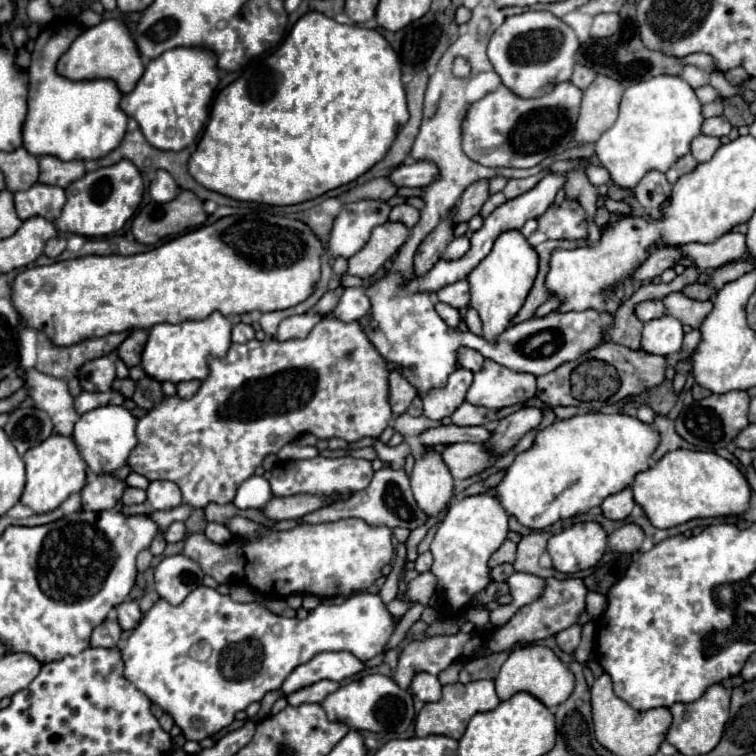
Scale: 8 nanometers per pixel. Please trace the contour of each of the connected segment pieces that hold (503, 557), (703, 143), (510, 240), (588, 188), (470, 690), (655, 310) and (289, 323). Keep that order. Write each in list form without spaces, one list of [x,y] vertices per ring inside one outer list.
[[[506,539],[500,549],[496,549],[496,553],[492,553],[488,565],[490,567],[496,567],[496,565],[502,565],[502,563],[512,563],[516,557],[516,543],[512,543],[510,539]]]
[[[698,135],[694,141],[692,141],[692,155],[696,161],[708,161],[716,149],[720,147],[720,139],[718,137],[710,137],[710,135]]]
[[[520,231],[502,233],[494,241],[492,251],[476,265],[476,269],[472,269],[472,273],[468,275],[468,283],[472,289],[470,307],[478,311],[484,323],[482,337],[486,341],[496,341],[496,337],[504,329],[508,329],[512,317],[520,311],[520,305],[524,305],[524,297],[532,287],[536,273],[538,273],[538,253]]]
[[[570,169],[570,171],[566,171],[566,185],[564,185],[564,189],[566,189],[566,197],[576,199],[586,209],[588,239],[590,241],[598,241],[600,239],[600,229],[594,223],[598,189],[588,181],[588,175],[582,169]]]
[[[472,681],[472,683],[452,683],[442,687],[442,699],[436,703],[426,703],[422,711],[416,717],[416,735],[426,737],[426,735],[448,735],[452,739],[460,739],[466,731],[468,721],[472,715],[482,713],[482,711],[492,711],[500,705],[500,699],[494,691],[494,681]]]
[[[642,301],[640,305],[636,305],[636,317],[640,321],[652,321],[652,319],[658,319],[664,315],[664,305],[662,301]]]
[[[310,313],[296,315],[296,317],[286,317],[286,319],[278,325],[276,339],[278,339],[278,341],[304,339],[320,319],[322,319],[322,315],[310,315]]]

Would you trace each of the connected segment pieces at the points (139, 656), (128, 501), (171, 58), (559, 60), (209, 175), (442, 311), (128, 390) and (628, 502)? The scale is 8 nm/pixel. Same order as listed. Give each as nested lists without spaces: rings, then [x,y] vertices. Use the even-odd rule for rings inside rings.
[[[198,585],[176,607],[164,599],[154,603],[132,635],[120,645],[120,651],[126,665],[126,679],[146,693],[152,703],[170,713],[186,739],[202,741],[228,727],[238,711],[244,711],[250,703],[260,701],[268,691],[278,691],[292,669],[308,663],[314,655],[324,651],[350,651],[360,661],[368,661],[384,651],[392,631],[394,619],[380,595],[374,593],[358,593],[340,605],[320,603],[306,619],[288,619],[268,611],[260,599],[252,603],[236,603],[228,595],[220,595],[216,589]],[[194,717],[204,719],[200,729],[192,727]]]
[[[126,487],[124,495],[122,495],[122,505],[136,505],[136,503],[144,503],[146,501],[146,491],[142,489],[134,489],[134,487]]]
[[[180,47],[152,59],[132,93],[120,101],[120,109],[134,117],[146,137],[158,149],[180,151],[190,147],[208,119],[208,105],[218,85],[218,65],[212,51]]]
[[[526,11],[508,17],[502,27],[494,31],[488,43],[488,59],[502,83],[520,97],[542,97],[554,89],[556,83],[568,81],[574,69],[574,55],[580,41],[572,27],[550,11]]]
[[[310,11],[296,21],[292,31],[284,39],[284,43],[272,55],[268,55],[264,59],[264,65],[268,67],[268,77],[248,79],[248,71],[246,71],[240,79],[236,79],[234,83],[224,87],[212,103],[210,121],[204,129],[204,135],[202,135],[196,151],[192,153],[192,157],[188,161],[190,175],[210,191],[222,193],[222,195],[238,199],[238,201],[256,201],[256,203],[264,203],[264,205],[294,205],[294,203],[314,199],[318,195],[324,195],[330,189],[346,185],[346,183],[358,179],[360,175],[364,175],[372,165],[376,165],[386,155],[396,133],[408,121],[400,58],[390,47],[390,43],[376,29],[366,29],[360,25],[342,25],[318,11]]]
[[[436,303],[436,311],[438,311],[438,315],[450,325],[450,327],[458,327],[460,325],[460,321],[462,321],[462,317],[460,317],[460,311],[458,309],[454,309],[454,307],[450,307],[450,305],[446,305],[446,303]]]
[[[128,377],[128,379],[114,379],[114,383],[112,383],[112,389],[116,389],[116,391],[120,391],[124,397],[132,397],[132,393],[134,393],[134,381]]]
[[[626,487],[622,489],[620,493],[614,493],[610,497],[606,497],[602,501],[602,513],[612,519],[612,521],[622,521],[626,519],[630,513],[632,513],[632,507],[634,507],[634,497],[632,497],[632,489]]]

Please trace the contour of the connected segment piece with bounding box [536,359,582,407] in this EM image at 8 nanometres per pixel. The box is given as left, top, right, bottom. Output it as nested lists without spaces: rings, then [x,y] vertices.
[[[582,359],[564,363],[558,369],[554,369],[552,373],[540,375],[536,397],[548,407],[554,407],[554,405],[562,405],[562,407],[574,405],[576,407],[576,399],[570,395],[570,373],[576,365],[580,365],[580,361]]]

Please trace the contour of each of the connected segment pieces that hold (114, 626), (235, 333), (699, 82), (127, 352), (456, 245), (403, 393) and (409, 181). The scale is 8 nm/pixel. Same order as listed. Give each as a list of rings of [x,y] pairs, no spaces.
[[[106,619],[102,621],[94,631],[92,631],[92,645],[94,647],[116,647],[120,641],[120,625],[116,619]]]
[[[238,323],[238,325],[232,329],[232,341],[234,341],[234,343],[246,343],[246,341],[252,341],[252,339],[254,339],[254,329],[252,329],[252,325]]]
[[[686,65],[686,67],[684,67],[684,71],[682,71],[682,79],[684,79],[692,89],[698,89],[698,87],[708,85],[710,75],[708,75],[706,71],[702,71],[702,69],[698,69],[698,67],[694,67],[694,65]]]
[[[134,329],[130,337],[118,347],[118,357],[128,365],[140,365],[140,357],[144,351],[144,345],[148,341],[148,329]]]
[[[466,235],[456,237],[456,239],[446,247],[442,259],[444,259],[444,261],[456,261],[456,259],[460,259],[462,255],[466,255],[468,249],[470,249],[470,239],[468,239]]]
[[[396,369],[390,371],[390,401],[394,415],[404,413],[416,395],[416,389],[412,389],[412,385],[408,385],[408,381],[404,381],[404,377],[396,373]]]
[[[416,161],[410,165],[398,165],[388,179],[396,187],[426,187],[438,177],[438,167],[428,161]]]

